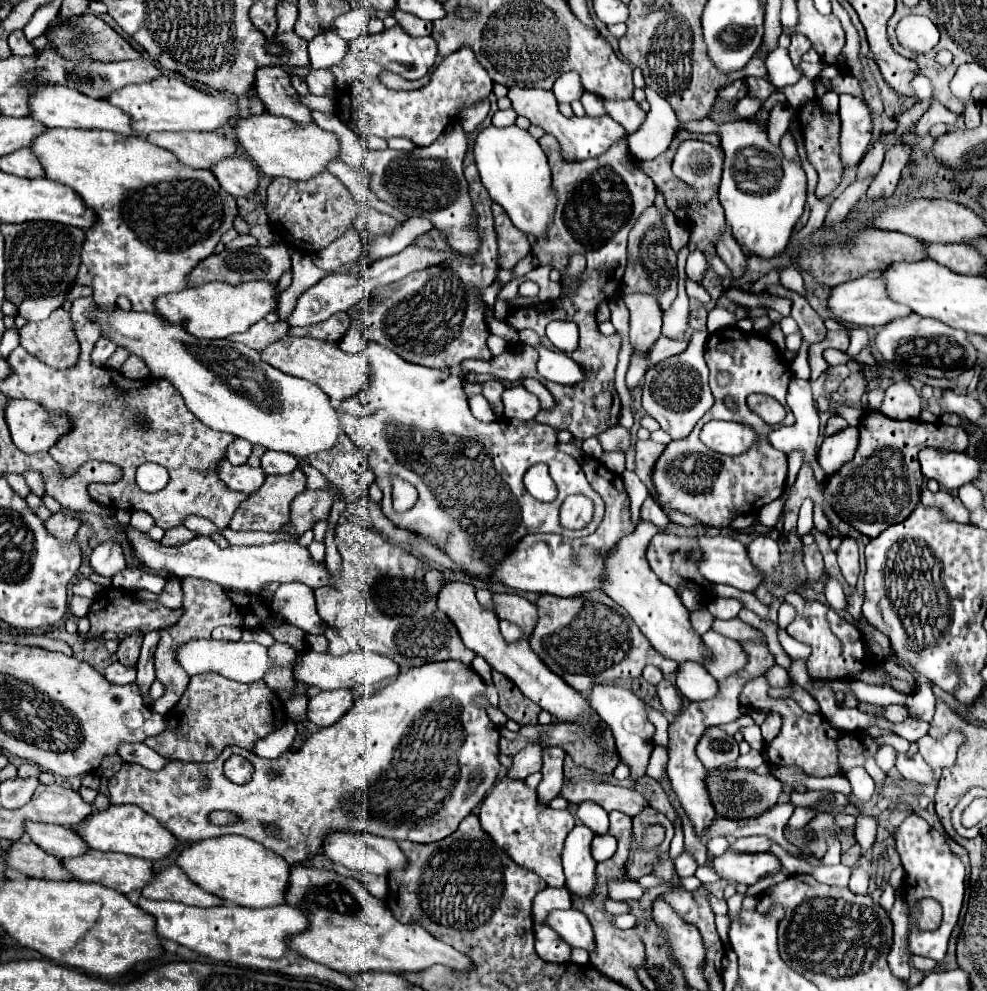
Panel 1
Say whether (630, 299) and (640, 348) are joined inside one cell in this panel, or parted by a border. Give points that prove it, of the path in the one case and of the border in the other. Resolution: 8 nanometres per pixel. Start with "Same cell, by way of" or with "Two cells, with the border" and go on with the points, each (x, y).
Same cell, by way of (639, 324)

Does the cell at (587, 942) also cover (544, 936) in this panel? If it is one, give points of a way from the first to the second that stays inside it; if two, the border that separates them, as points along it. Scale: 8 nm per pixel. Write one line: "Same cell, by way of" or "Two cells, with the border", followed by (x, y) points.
Two cells, with the border (546, 923), (555, 932), (558, 932), (558, 935), (572, 949)

